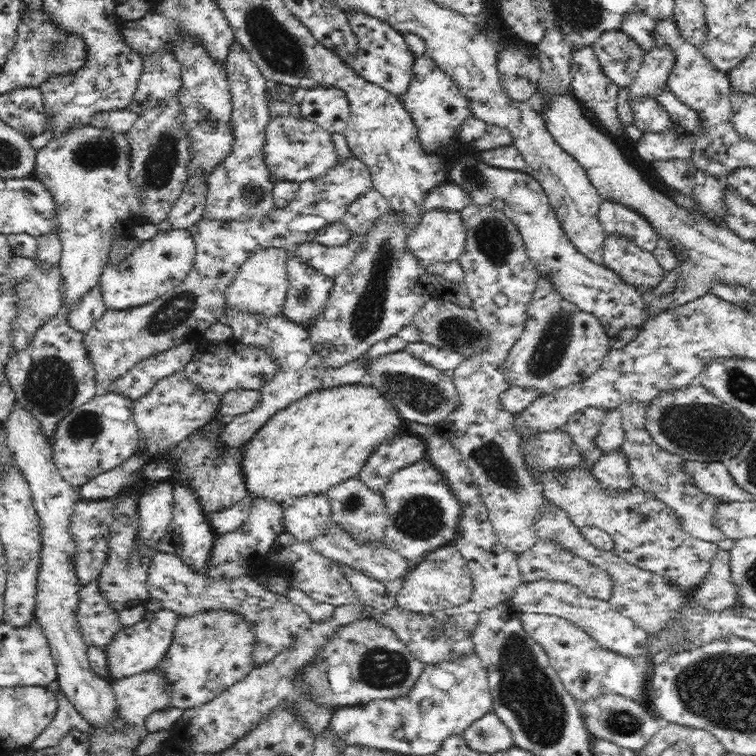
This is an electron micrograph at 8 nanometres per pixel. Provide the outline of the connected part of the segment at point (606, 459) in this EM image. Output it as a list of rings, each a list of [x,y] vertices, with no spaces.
[[[621,447],[604,451],[594,461],[593,472],[605,485],[619,490],[628,490],[633,484],[628,455]]]

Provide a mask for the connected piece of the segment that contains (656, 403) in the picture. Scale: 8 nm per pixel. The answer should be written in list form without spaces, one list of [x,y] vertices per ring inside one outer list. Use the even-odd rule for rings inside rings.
[[[700,383],[689,384],[685,389],[664,392],[650,402],[646,429],[652,438],[671,453],[678,453],[680,458],[690,463],[722,462],[729,466],[730,461],[738,456],[742,445],[748,440],[752,423],[738,409],[726,412],[726,408],[716,404],[702,404],[700,394],[706,392]]]

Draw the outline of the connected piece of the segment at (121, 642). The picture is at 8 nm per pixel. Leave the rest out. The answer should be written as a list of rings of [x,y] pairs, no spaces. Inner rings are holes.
[[[161,608],[160,610],[156,610],[156,612],[152,610],[147,611],[143,619],[139,620],[136,624],[130,626],[123,624],[111,636],[108,644],[104,646],[108,678],[121,679],[122,677],[134,676],[155,669],[169,649],[178,619],[179,616],[173,611]]]

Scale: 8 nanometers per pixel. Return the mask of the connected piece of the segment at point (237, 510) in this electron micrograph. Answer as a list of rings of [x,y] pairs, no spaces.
[[[246,497],[236,504],[230,504],[230,506],[222,506],[220,510],[210,510],[206,512],[206,520],[213,528],[214,533],[227,534],[228,532],[234,532],[242,526],[242,521],[246,518],[248,512],[250,512],[250,498]]]

